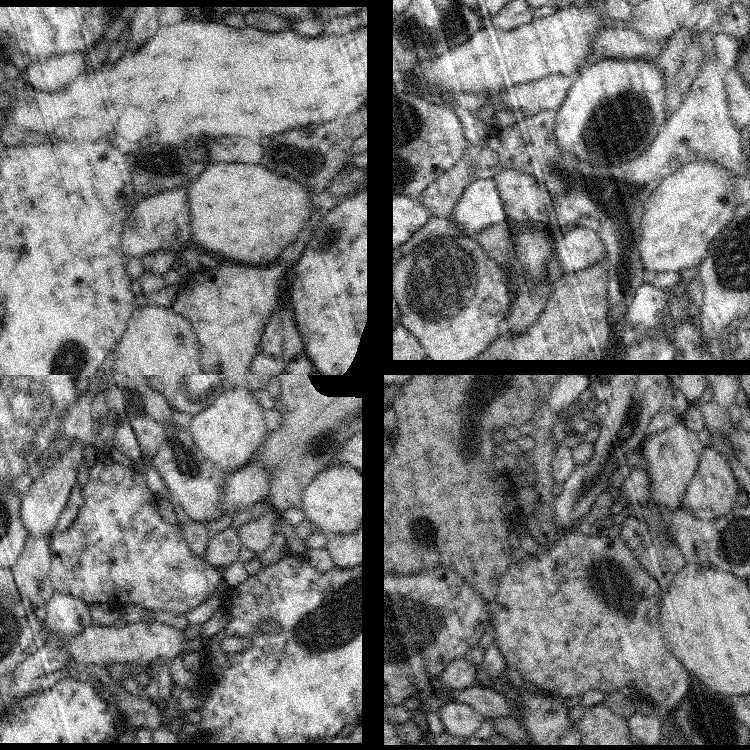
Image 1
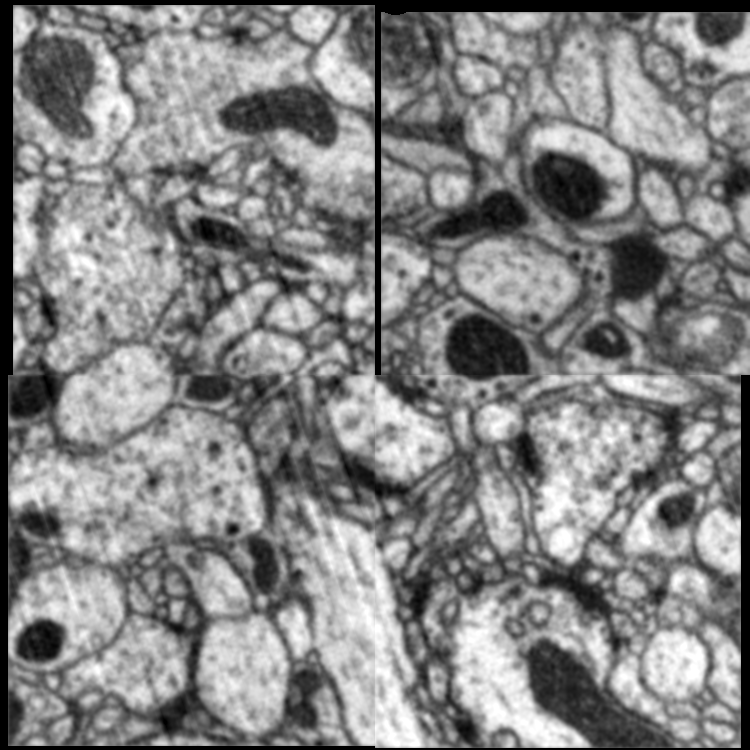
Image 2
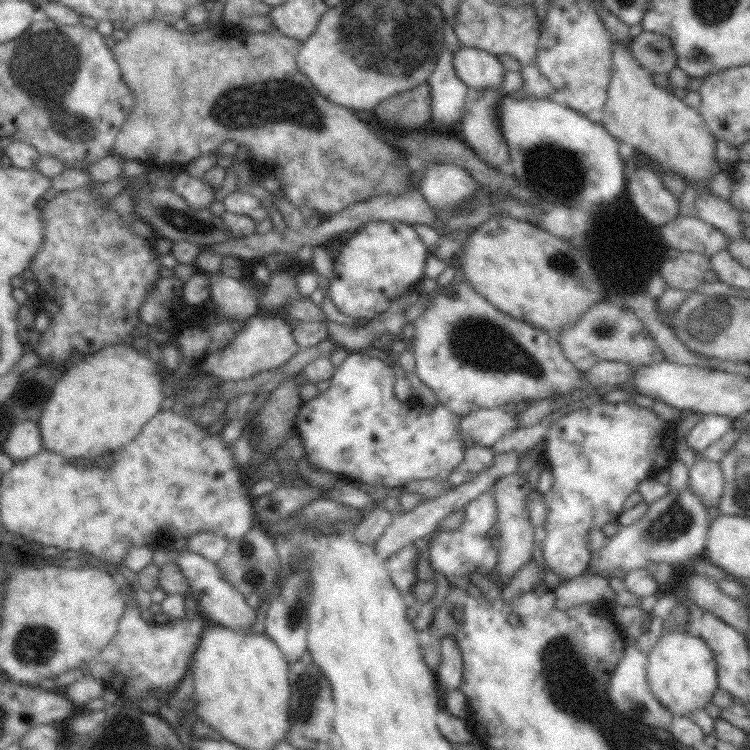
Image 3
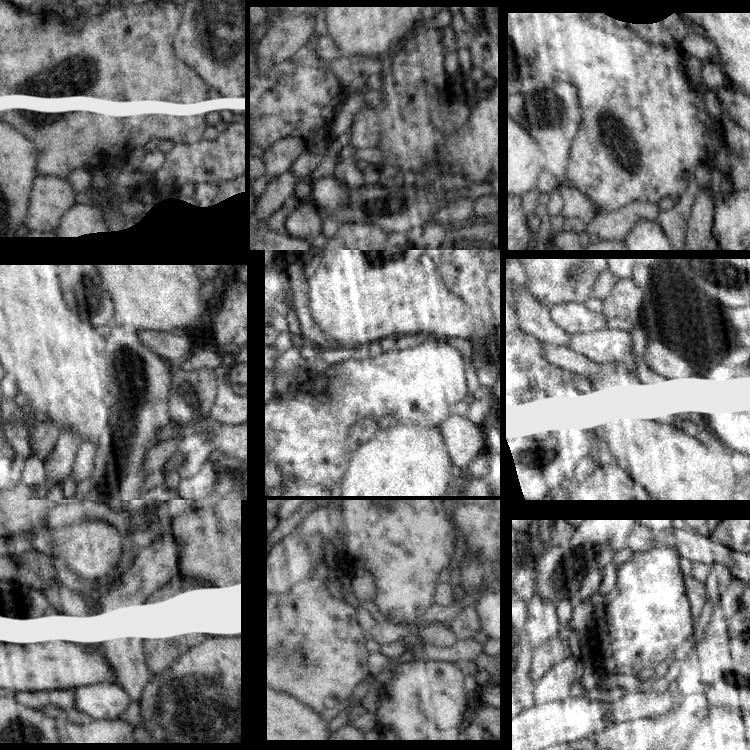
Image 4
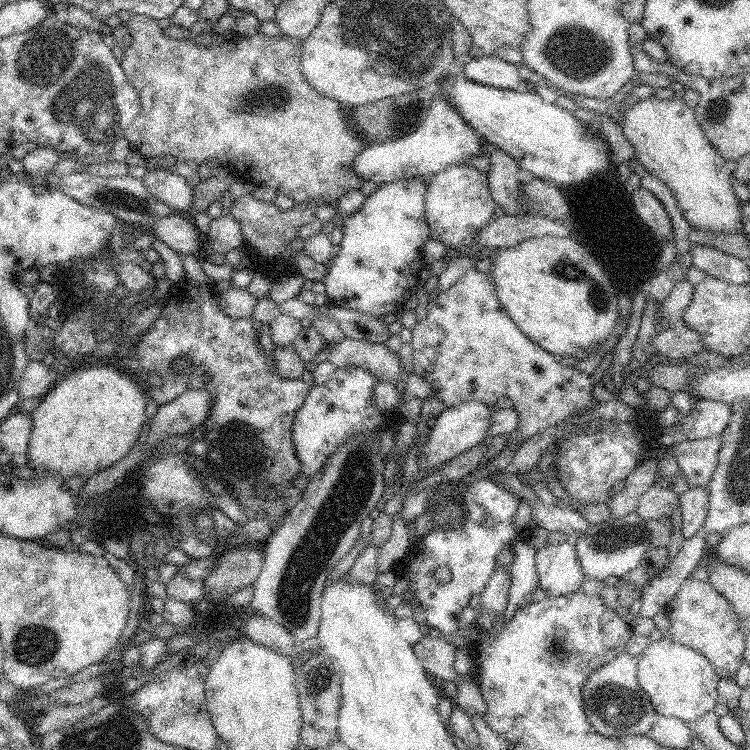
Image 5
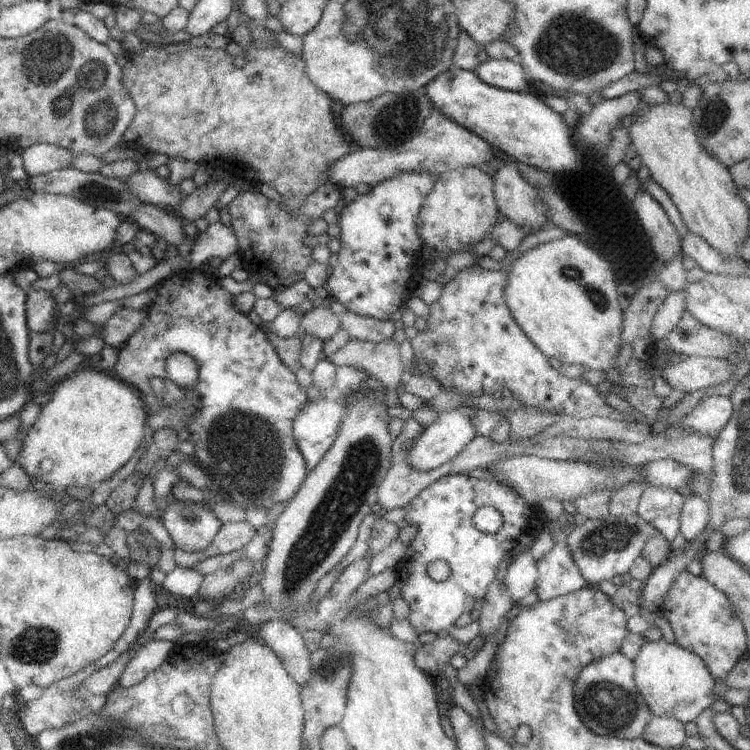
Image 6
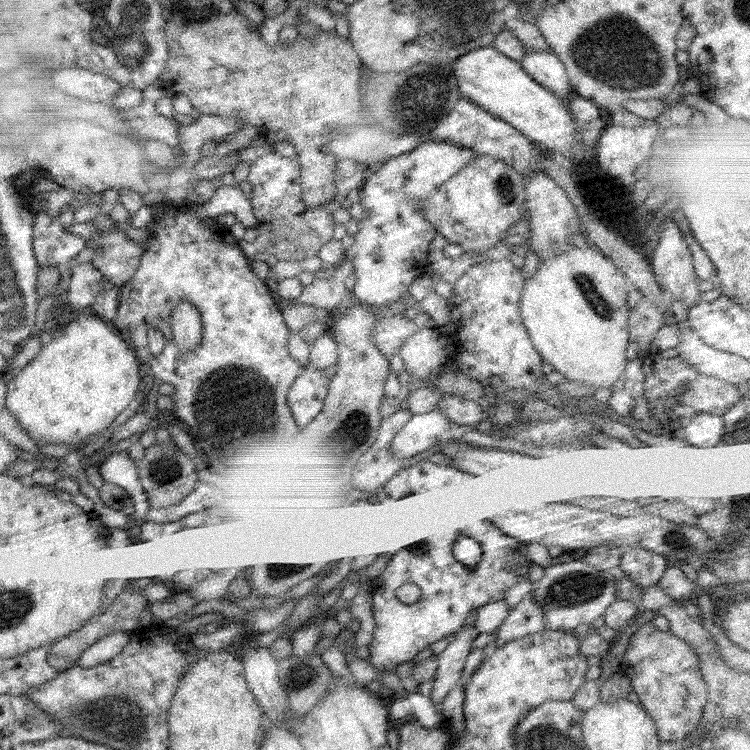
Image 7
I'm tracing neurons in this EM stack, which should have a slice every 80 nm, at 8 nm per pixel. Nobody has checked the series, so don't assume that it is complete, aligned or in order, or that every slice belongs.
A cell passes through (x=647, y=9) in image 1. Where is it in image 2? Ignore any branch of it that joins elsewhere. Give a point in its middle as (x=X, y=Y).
(x=712, y=218)

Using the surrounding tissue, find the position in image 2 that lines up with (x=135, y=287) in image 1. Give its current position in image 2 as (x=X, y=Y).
(x=141, y=572)

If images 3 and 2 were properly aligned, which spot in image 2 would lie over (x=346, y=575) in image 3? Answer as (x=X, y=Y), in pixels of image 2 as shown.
(x=353, y=570)

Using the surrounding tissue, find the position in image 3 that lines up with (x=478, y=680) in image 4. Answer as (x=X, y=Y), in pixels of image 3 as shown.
(x=313, y=281)

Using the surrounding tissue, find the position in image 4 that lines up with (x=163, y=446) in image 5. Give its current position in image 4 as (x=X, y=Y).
(x=320, y=463)

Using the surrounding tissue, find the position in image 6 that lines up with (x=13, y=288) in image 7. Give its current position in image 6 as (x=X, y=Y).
(x=10, y=363)

